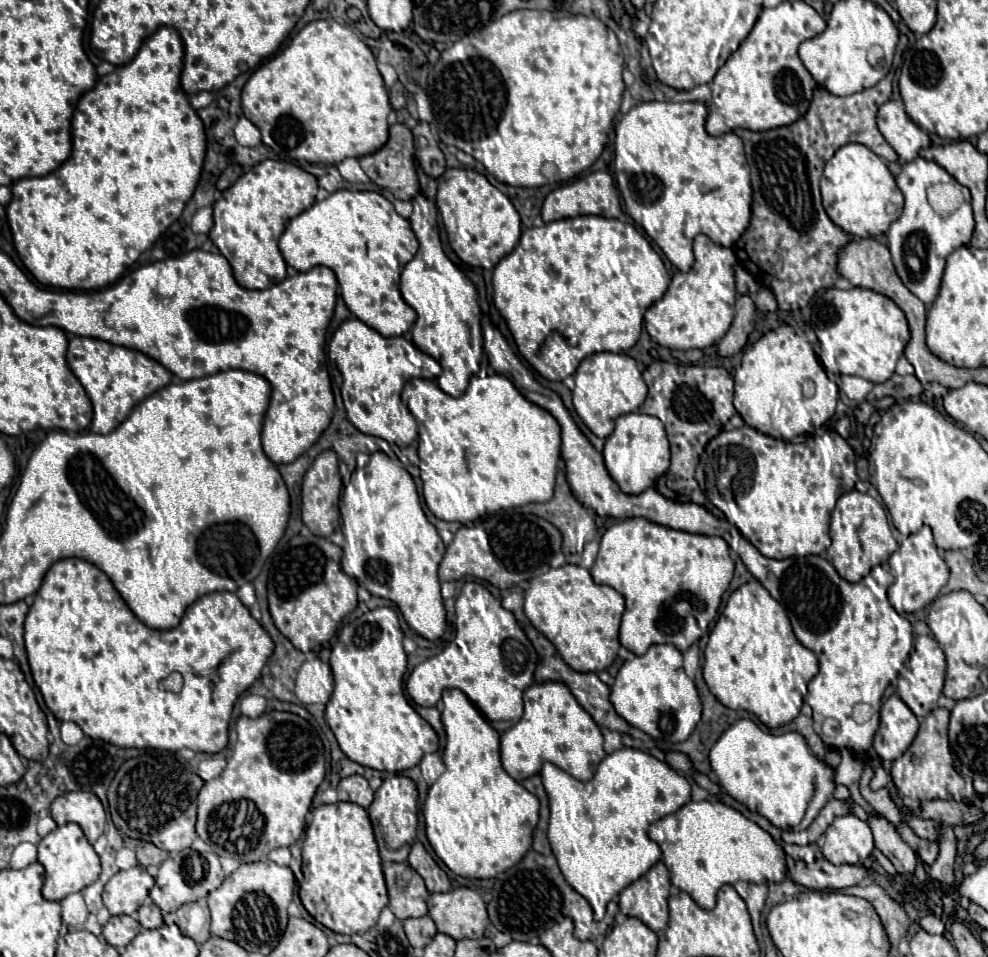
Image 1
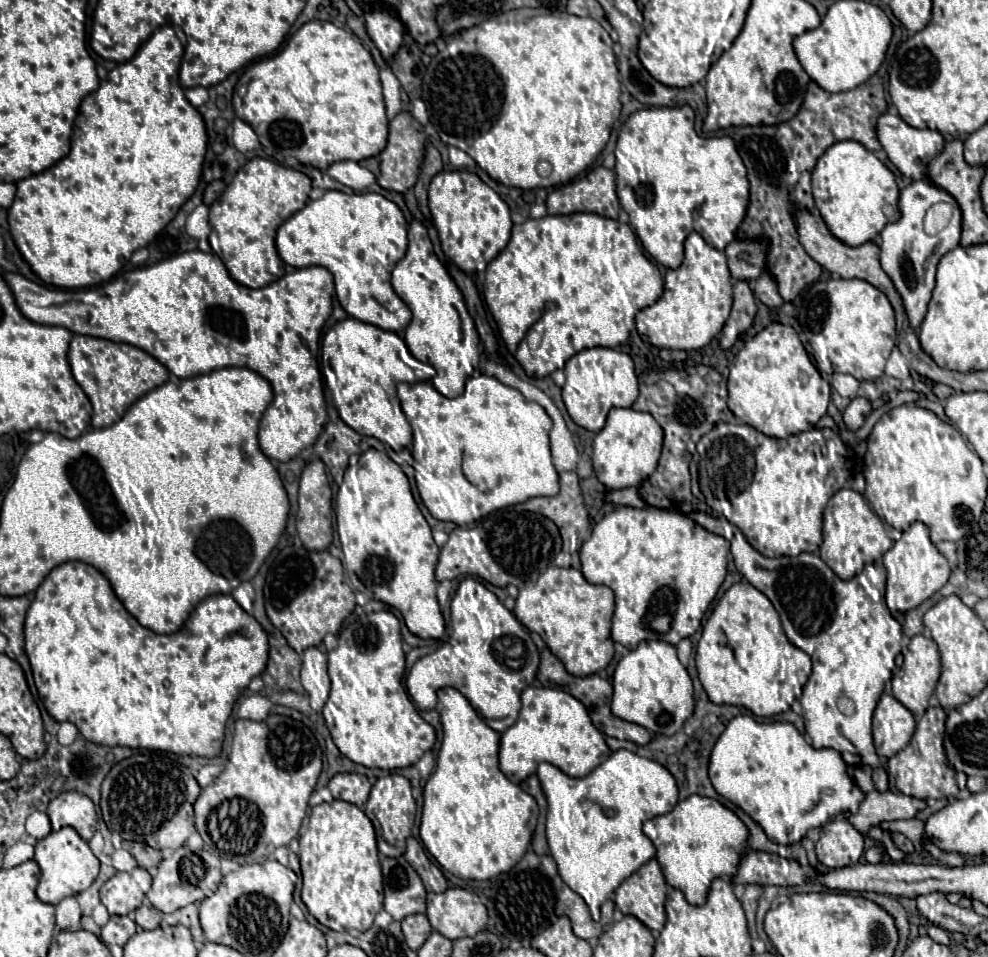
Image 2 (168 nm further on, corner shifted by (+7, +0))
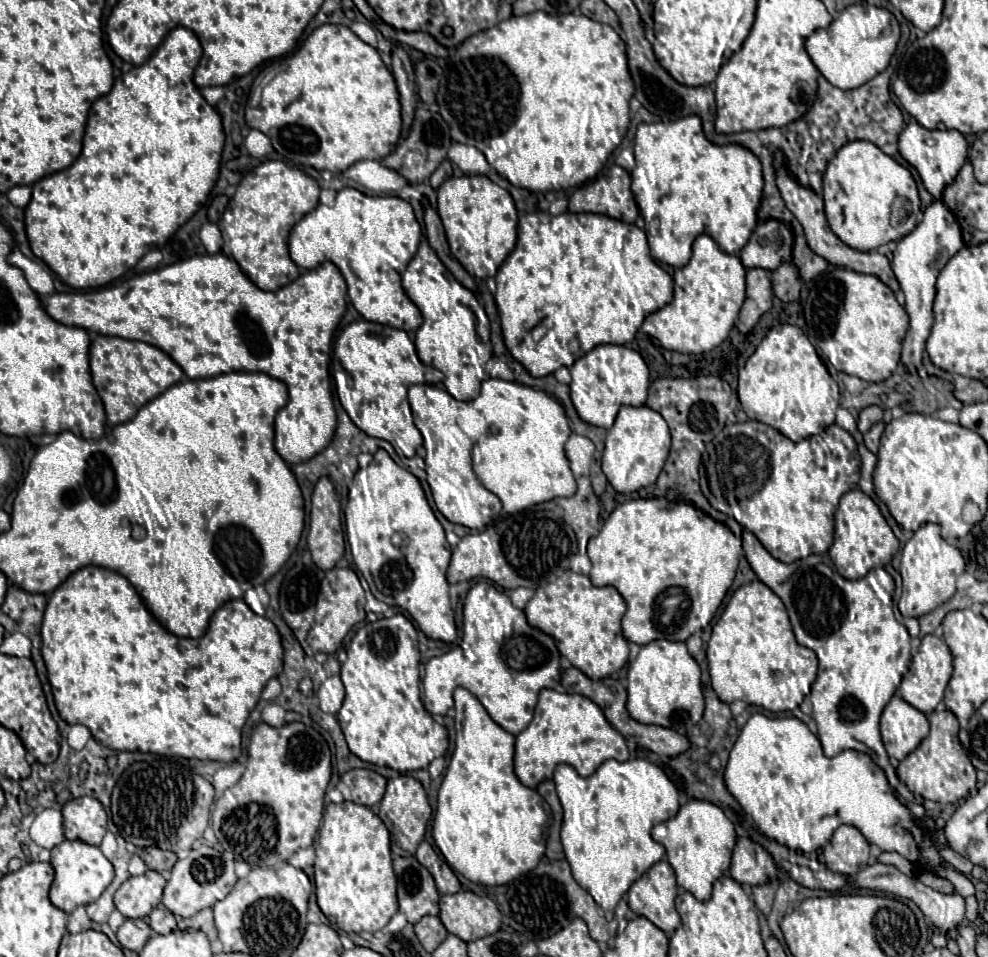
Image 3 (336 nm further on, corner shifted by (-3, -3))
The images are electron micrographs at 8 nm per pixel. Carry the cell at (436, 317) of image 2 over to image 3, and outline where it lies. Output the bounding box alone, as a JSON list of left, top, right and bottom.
[402,240,492,400]

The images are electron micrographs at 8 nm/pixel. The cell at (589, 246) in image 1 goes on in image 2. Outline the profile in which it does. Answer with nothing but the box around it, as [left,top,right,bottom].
[484,213,664,379]

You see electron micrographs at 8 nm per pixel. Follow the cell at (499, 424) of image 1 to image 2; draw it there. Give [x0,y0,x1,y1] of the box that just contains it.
[396,370,558,527]

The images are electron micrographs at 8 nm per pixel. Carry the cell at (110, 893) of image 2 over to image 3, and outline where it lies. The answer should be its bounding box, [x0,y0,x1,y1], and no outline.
[114,876,160,918]

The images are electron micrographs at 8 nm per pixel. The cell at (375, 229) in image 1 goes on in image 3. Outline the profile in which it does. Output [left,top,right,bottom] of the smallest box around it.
[290,188,422,332]

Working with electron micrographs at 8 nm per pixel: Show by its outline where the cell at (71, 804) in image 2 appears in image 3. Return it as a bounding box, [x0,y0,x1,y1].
[62,796,106,846]

